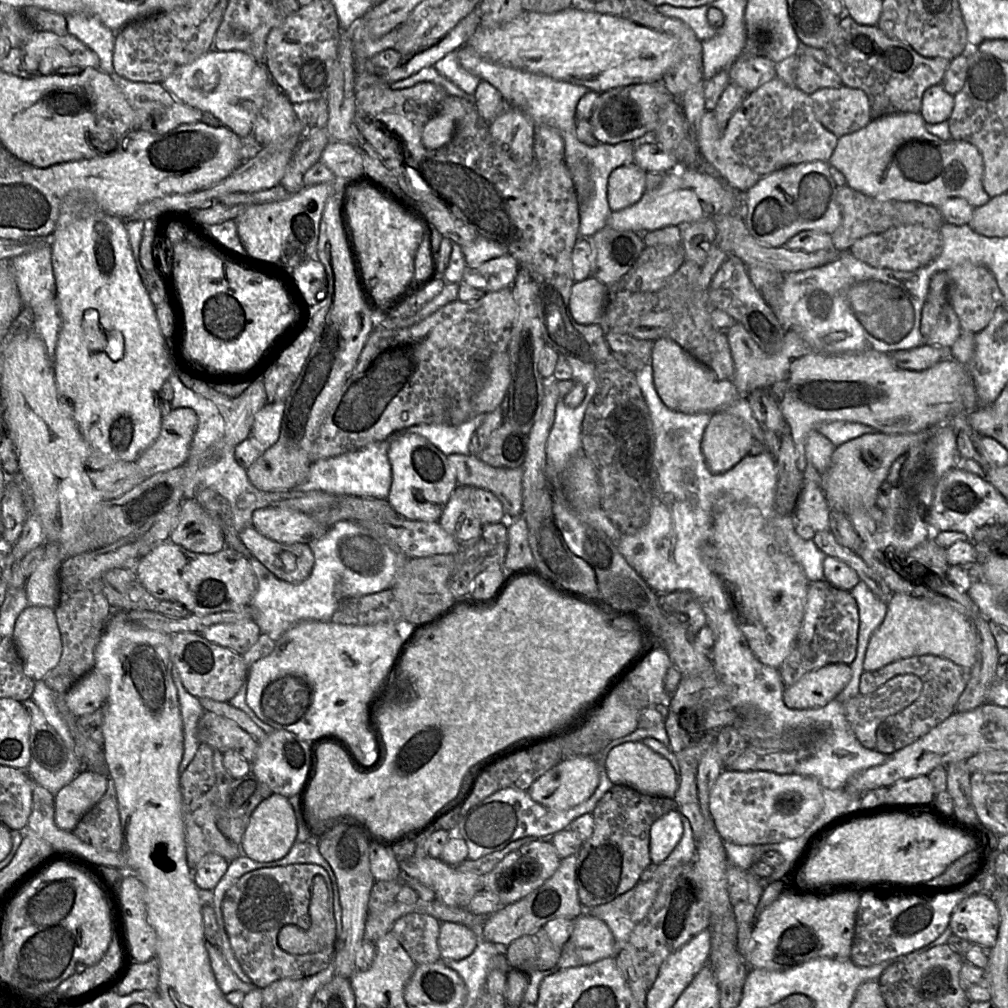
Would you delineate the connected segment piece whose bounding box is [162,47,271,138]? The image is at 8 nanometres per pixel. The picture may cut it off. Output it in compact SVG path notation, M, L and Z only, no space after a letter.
M213 47L194 61L179 66L162 81L162 85L178 101L202 112L211 113L223 126L229 128L242 138L253 135L253 126L263 105L265 89L271 82L271 77L267 69L262 65L263 63L256 62L250 55L244 52L235 50L219 51Z

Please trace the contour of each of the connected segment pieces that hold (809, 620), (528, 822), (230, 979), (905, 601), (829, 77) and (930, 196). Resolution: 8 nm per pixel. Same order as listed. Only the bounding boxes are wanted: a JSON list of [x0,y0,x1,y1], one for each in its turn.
[[778,580,859,686],[454,788,594,860],[205,941,256,995],[863,593,978,670],[795,46,842,95],[829,113,990,208]]

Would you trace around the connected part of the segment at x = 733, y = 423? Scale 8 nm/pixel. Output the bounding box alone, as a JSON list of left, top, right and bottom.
[702,411,755,474]

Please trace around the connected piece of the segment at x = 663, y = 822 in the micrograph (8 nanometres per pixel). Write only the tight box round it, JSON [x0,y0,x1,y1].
[650,810,683,865]

